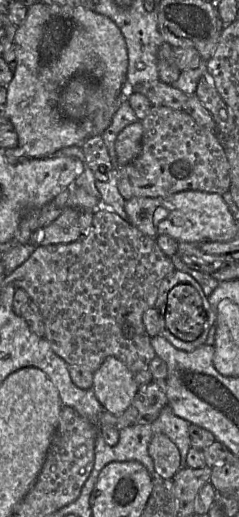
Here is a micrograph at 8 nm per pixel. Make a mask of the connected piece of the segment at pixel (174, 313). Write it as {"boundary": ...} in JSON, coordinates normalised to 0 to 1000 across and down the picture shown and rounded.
{"boundary":[[[741,549],[703,567],[690,623],[703,638],[766,660],[808,660],[845,644],[870,605],[795,549]]]}

